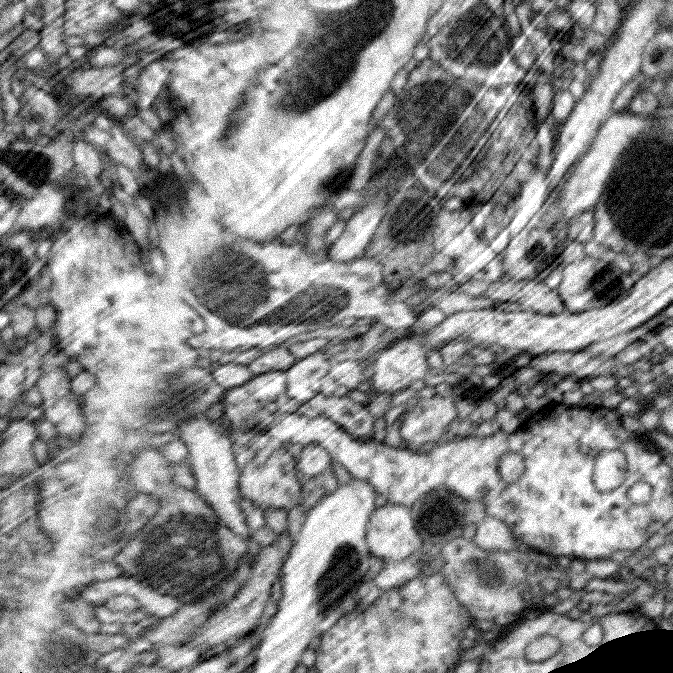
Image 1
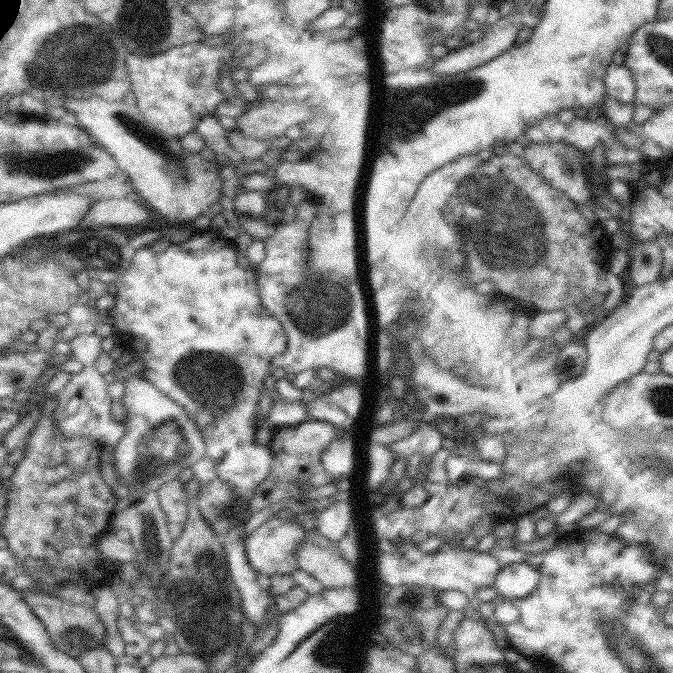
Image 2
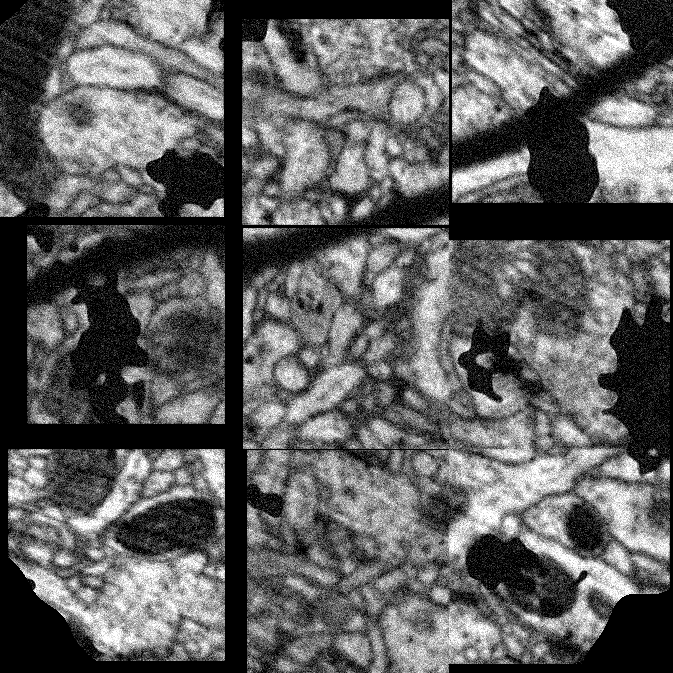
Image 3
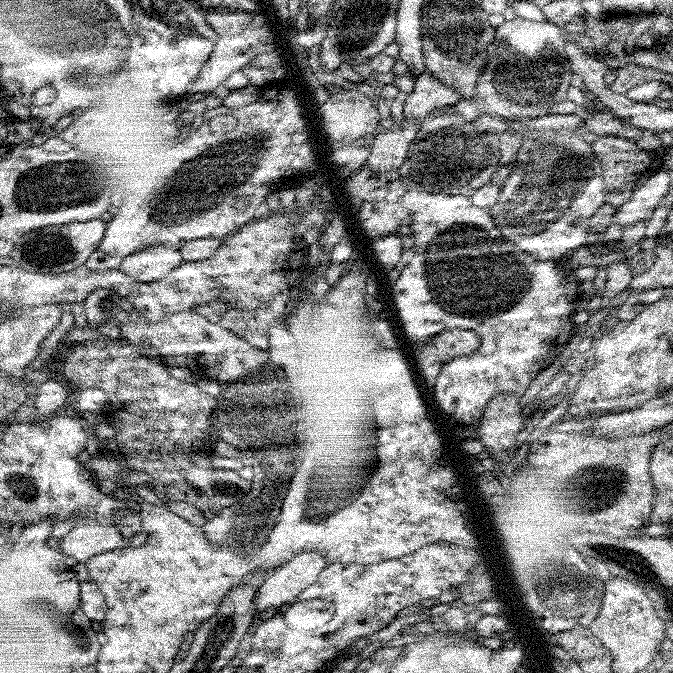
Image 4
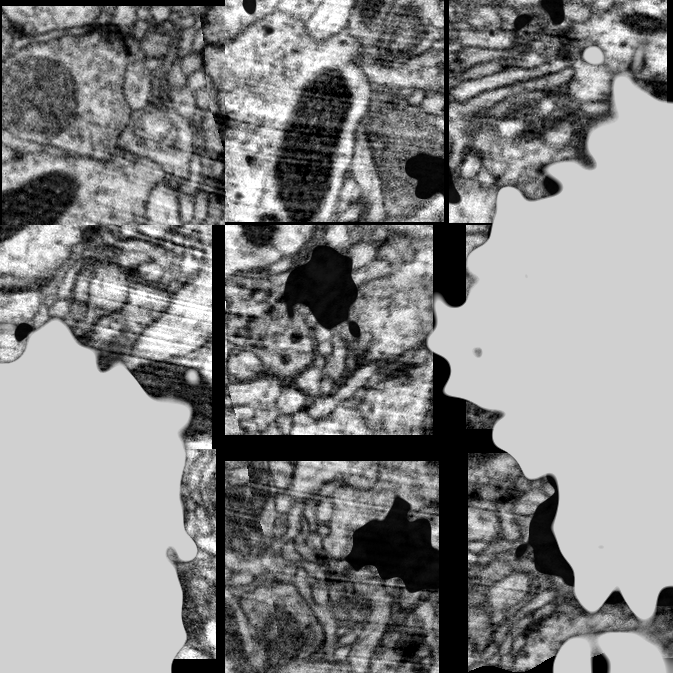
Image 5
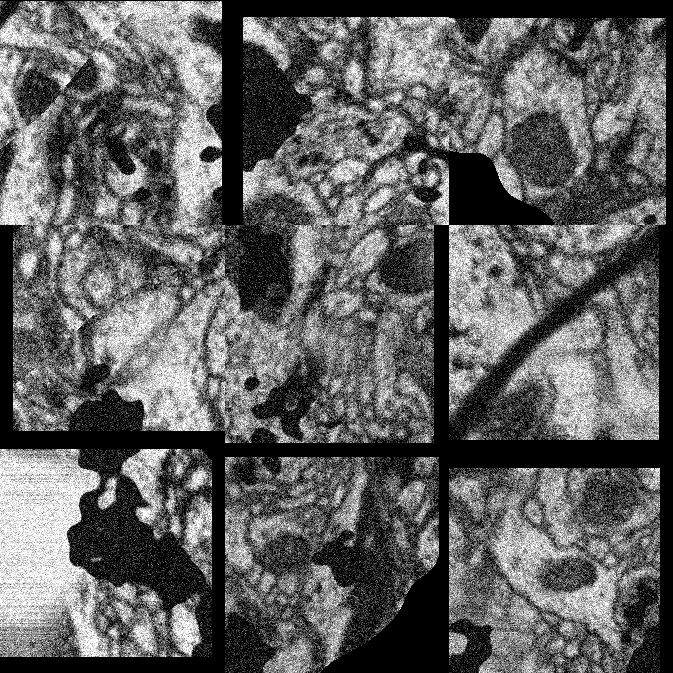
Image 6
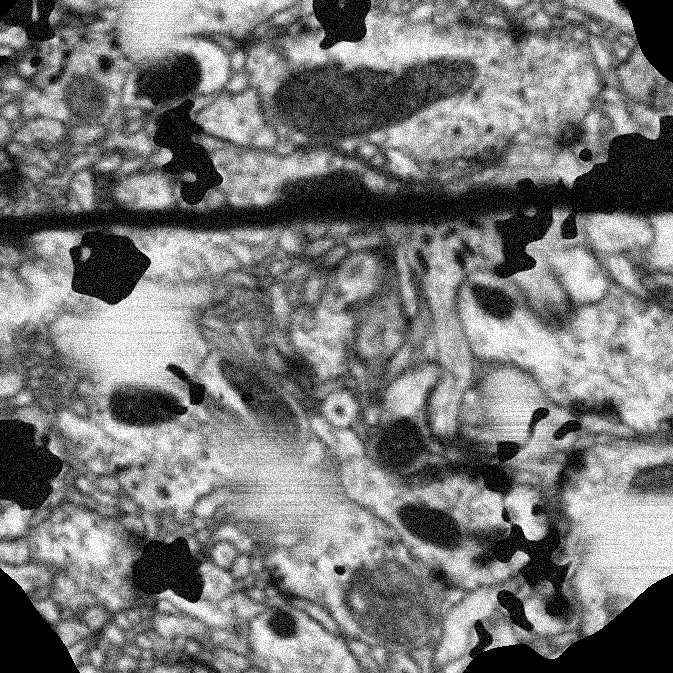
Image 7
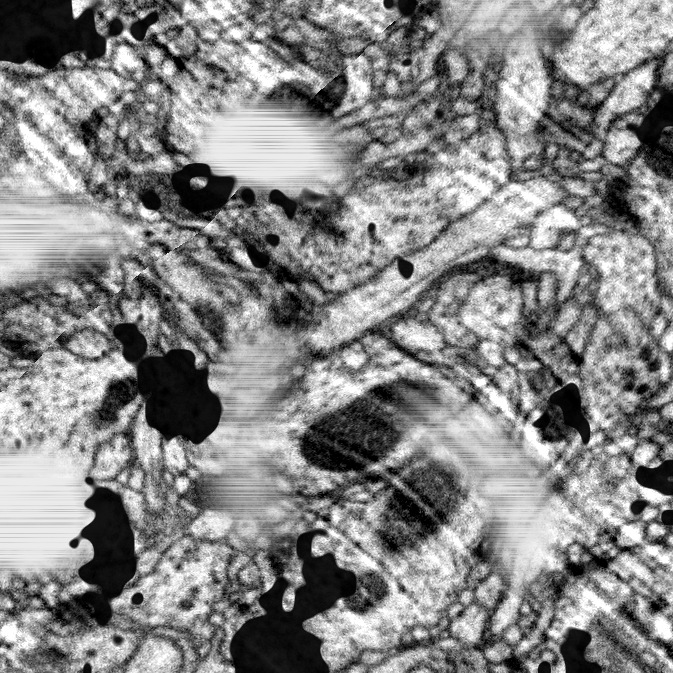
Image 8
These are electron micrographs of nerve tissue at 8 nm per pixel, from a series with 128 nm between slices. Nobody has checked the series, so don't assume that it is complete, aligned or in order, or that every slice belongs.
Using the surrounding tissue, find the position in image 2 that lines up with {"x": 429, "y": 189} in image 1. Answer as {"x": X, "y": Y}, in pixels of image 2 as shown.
{"x": 467, "y": 269}

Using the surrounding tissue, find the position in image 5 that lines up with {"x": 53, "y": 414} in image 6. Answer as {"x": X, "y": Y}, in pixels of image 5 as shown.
{"x": 349, "y": 214}

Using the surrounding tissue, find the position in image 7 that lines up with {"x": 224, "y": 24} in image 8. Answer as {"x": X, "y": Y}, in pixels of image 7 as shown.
{"x": 117, "y": 508}

